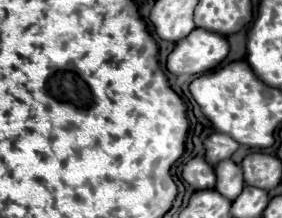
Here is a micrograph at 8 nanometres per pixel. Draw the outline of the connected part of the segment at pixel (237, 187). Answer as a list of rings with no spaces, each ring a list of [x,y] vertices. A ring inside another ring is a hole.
[[[222,160],[214,166],[216,170],[216,190],[224,194],[224,198],[234,200],[236,194],[240,194],[244,180],[242,180],[242,168],[240,164],[232,160]]]

